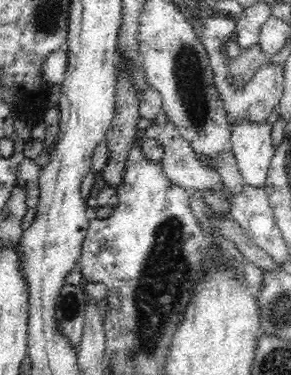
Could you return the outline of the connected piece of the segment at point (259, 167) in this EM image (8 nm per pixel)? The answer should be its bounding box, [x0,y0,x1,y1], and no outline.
[232,120,275,188]

